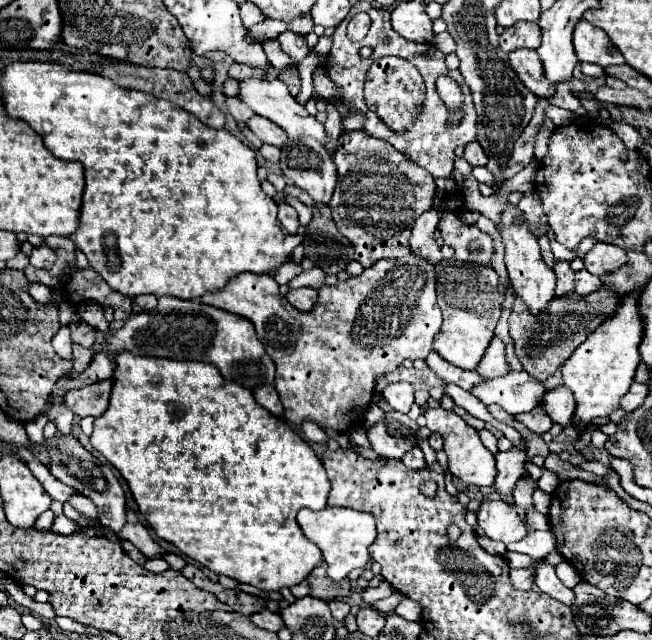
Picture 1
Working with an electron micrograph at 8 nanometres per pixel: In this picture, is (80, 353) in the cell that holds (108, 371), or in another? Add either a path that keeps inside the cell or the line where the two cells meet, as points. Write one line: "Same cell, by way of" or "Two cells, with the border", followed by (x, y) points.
Two cells, with the border (78, 373), (85, 371), (86, 367), (90, 366), (94, 353)

